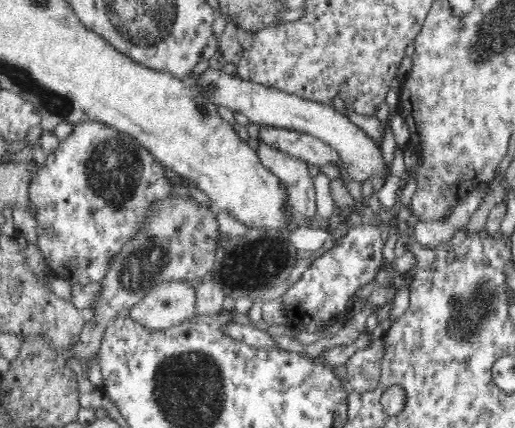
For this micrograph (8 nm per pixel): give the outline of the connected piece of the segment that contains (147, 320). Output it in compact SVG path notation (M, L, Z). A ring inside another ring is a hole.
M173 281L150 288L147 296L130 309L127 315L132 318L134 323L142 325L143 328L158 331L178 327L179 324L196 316L195 305L195 284L186 281Z

